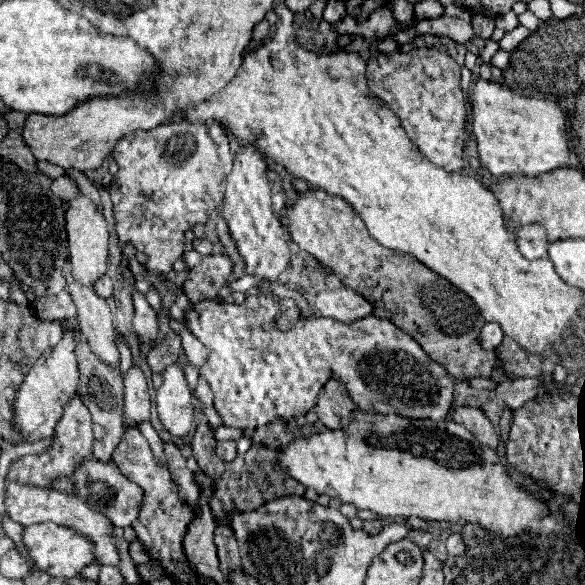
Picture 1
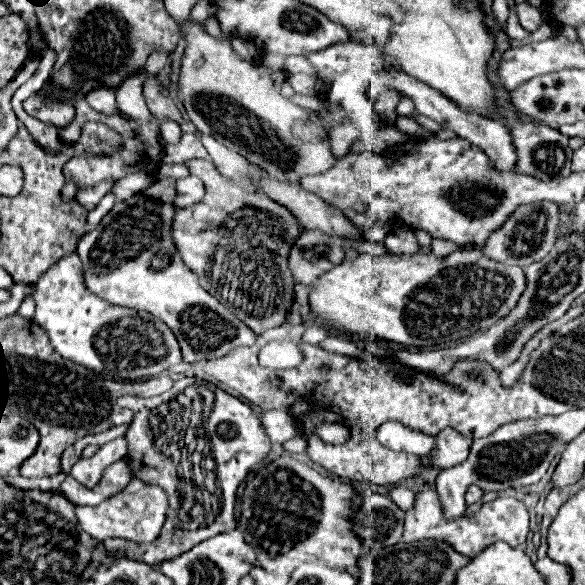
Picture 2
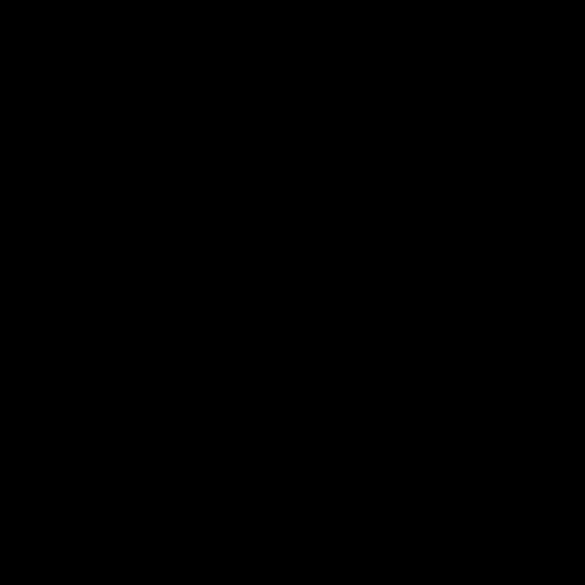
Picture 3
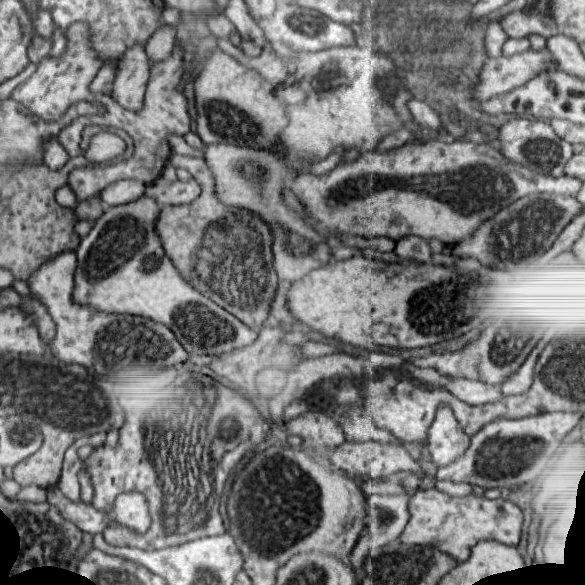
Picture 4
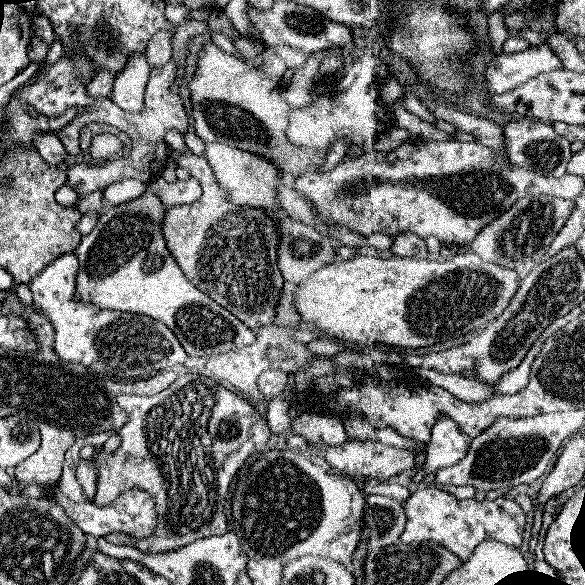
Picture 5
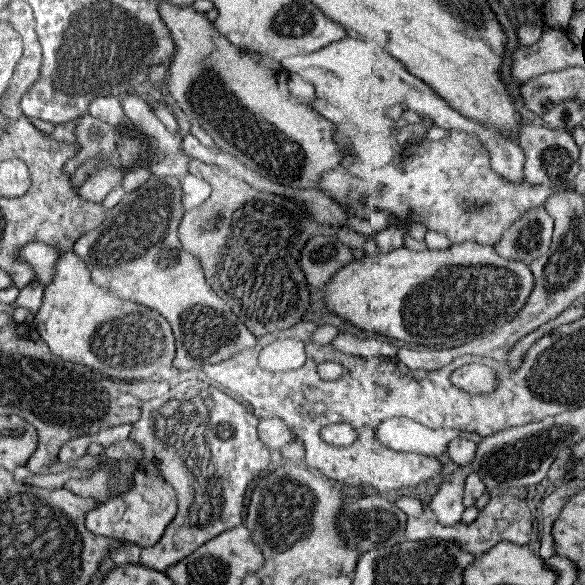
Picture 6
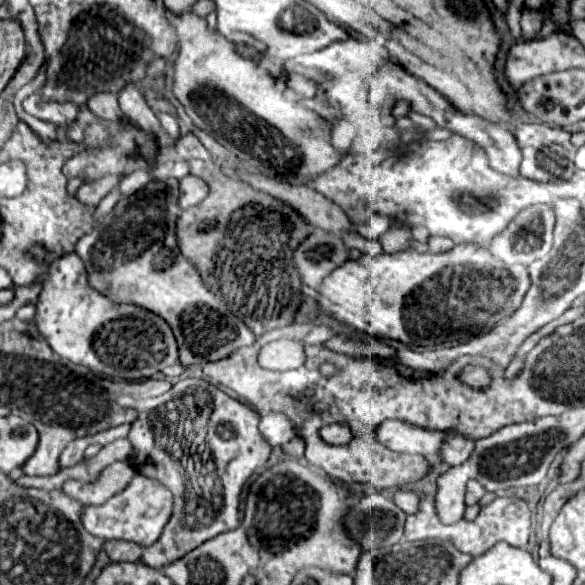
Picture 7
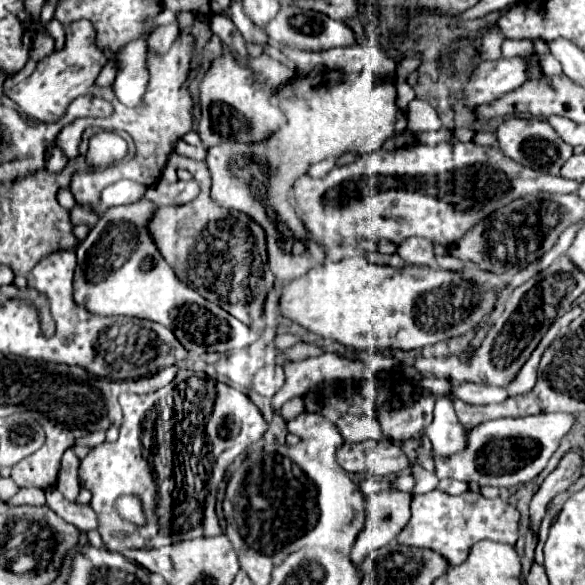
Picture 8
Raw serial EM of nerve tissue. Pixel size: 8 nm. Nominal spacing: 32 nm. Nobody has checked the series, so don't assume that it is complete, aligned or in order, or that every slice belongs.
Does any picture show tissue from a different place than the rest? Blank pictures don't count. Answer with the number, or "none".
1

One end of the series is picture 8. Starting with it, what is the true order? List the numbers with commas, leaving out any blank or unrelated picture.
8, 4, 5, 2, 7, 6

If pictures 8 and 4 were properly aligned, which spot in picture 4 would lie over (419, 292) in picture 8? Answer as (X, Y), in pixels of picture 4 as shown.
(419, 292)

